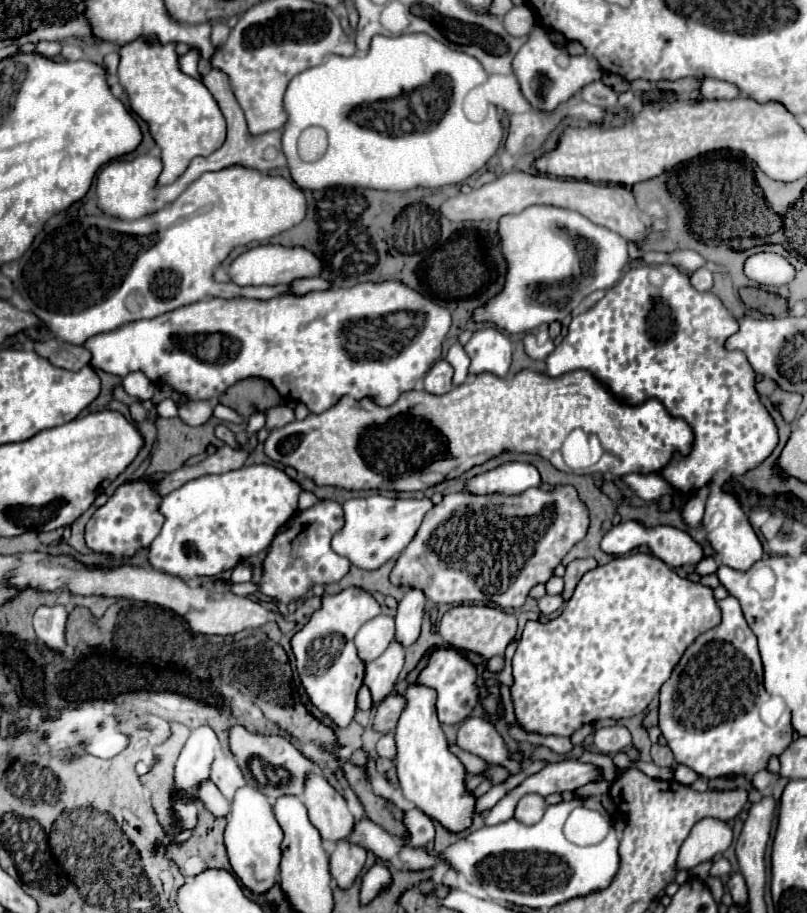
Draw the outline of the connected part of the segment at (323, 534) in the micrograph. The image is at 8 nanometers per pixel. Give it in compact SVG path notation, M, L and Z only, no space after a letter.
M321 499L313 507L297 511L289 521L287 531L275 535L269 553L263 559L263 577L259 581L259 591L271 601L289 605L291 601L303 599L315 585L341 581L351 569L351 563L331 549L331 539L337 531L341 531L341 527L343 507L335 501Z

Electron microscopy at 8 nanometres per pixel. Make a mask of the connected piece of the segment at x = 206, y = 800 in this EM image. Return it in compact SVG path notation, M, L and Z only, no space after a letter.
M205 779L203 783L197 785L197 797L203 801L203 805L215 815L215 817L225 817L229 815L229 801L221 795L217 785L211 779Z

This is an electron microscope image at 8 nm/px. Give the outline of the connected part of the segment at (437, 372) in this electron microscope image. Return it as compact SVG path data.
M439 359L425 375L423 385L425 385L425 391L443 395L451 389L451 379L453 379L453 367L445 359Z

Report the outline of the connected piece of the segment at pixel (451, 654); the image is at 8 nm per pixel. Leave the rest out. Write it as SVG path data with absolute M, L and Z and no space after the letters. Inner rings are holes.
M447 647L447 649L435 649L429 657L427 667L419 673L419 683L427 685L437 691L437 713L439 721L447 725L457 725L463 719L471 715L475 705L479 703L479 691L477 691L477 671L471 661L467 661L459 651Z

